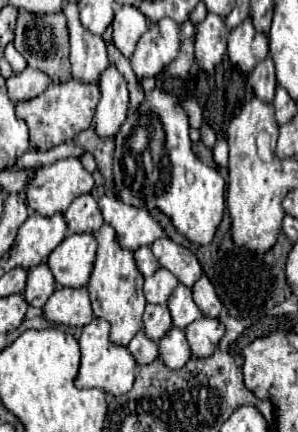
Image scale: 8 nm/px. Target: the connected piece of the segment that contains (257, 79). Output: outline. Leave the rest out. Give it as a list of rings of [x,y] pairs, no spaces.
[[[266,56],[256,68],[254,72],[248,76],[250,86],[254,88],[254,94],[260,100],[272,102],[274,100],[274,88],[276,88],[276,74],[274,74],[274,62],[270,56]]]

